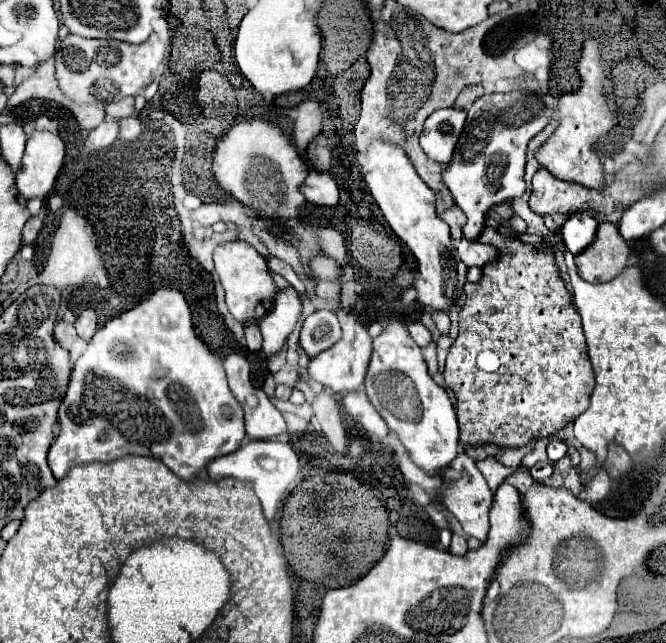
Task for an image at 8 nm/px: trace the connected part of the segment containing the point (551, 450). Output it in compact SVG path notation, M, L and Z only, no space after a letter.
M559 439L549 441L549 445L547 445L547 455L549 455L551 461L559 461L561 457L567 455L567 443L565 443L565 441L559 441Z

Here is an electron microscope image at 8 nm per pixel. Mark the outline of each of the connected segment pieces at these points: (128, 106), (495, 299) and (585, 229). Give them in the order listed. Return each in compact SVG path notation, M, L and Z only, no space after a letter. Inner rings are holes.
M125 97L125 99L117 101L117 103L109 103L109 105L105 107L105 113L107 113L109 117L117 119L117 121L133 115L133 113L135 113L135 109L133 109L133 97Z
M487 227L479 241L483 243L491 243L499 249L499 261L489 263L483 267L483 275L479 279L479 283L465 283L465 305L459 311L459 337L453 341L449 353L447 353L447 363L445 363L445 383L447 387L451 387L451 391L457 397L457 419L459 419L459 445L461 449L469 447L469 445L487 445L493 443L497 447L523 447L533 439L541 439L541 437L551 437L555 435L555 431L559 431L561 427L565 427L569 421L573 421L581 411L585 411L589 407L589 395L593 391L593 367L587 355L587 347L585 347L585 335L579 323L579 313L573 307L573 299L569 295L569 291L565 289L565 283L559 279L557 275L557 265L555 265L555 257L553 257L553 249L545 243L539 249L527 245L527 243L519 243L519 239L507 239L503 237L497 229Z
M573 213L567 217L567 221L561 227L561 241L567 251L577 255L595 239L597 221L589 213Z

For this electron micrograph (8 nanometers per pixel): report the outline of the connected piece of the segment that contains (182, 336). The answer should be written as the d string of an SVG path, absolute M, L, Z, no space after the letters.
M161 287L157 289L147 301L143 301L141 305L137 305L135 309L131 311L125 311L117 317L113 317L111 321L105 323L105 327L101 327L93 339L89 341L85 353L77 359L73 371L71 371L71 379L67 383L67 391L65 391L65 397L59 405L59 437L55 437L51 449L49 449L49 467L55 475L55 479L61 479L71 467L75 465L85 465L85 463L93 463L93 461L113 461L117 457L123 457L123 455L147 455L147 457L155 457L155 459L161 459L177 477L189 481L193 479L211 459L215 457L221 457L221 455L227 455L227 453L233 453L239 449L243 437L245 437L245 425L243 425L243 407L239 407L239 403L235 403L235 397L231 395L231 389L227 387L227 377L225 377L225 371L223 371L223 361L211 353L207 349L207 345L195 335L195 329L193 329L193 323L191 323L191 311L189 311L189 305L183 297L181 291L177 289L167 289L167 287Z

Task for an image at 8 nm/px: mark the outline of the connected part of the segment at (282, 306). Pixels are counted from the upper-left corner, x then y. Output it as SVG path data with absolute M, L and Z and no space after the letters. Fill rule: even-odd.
M293 287L281 291L279 297L275 297L273 309L267 313L267 317L263 317L263 321L259 321L265 355L273 355L283 347L285 339L291 335L299 319L299 313L301 313L301 299Z

